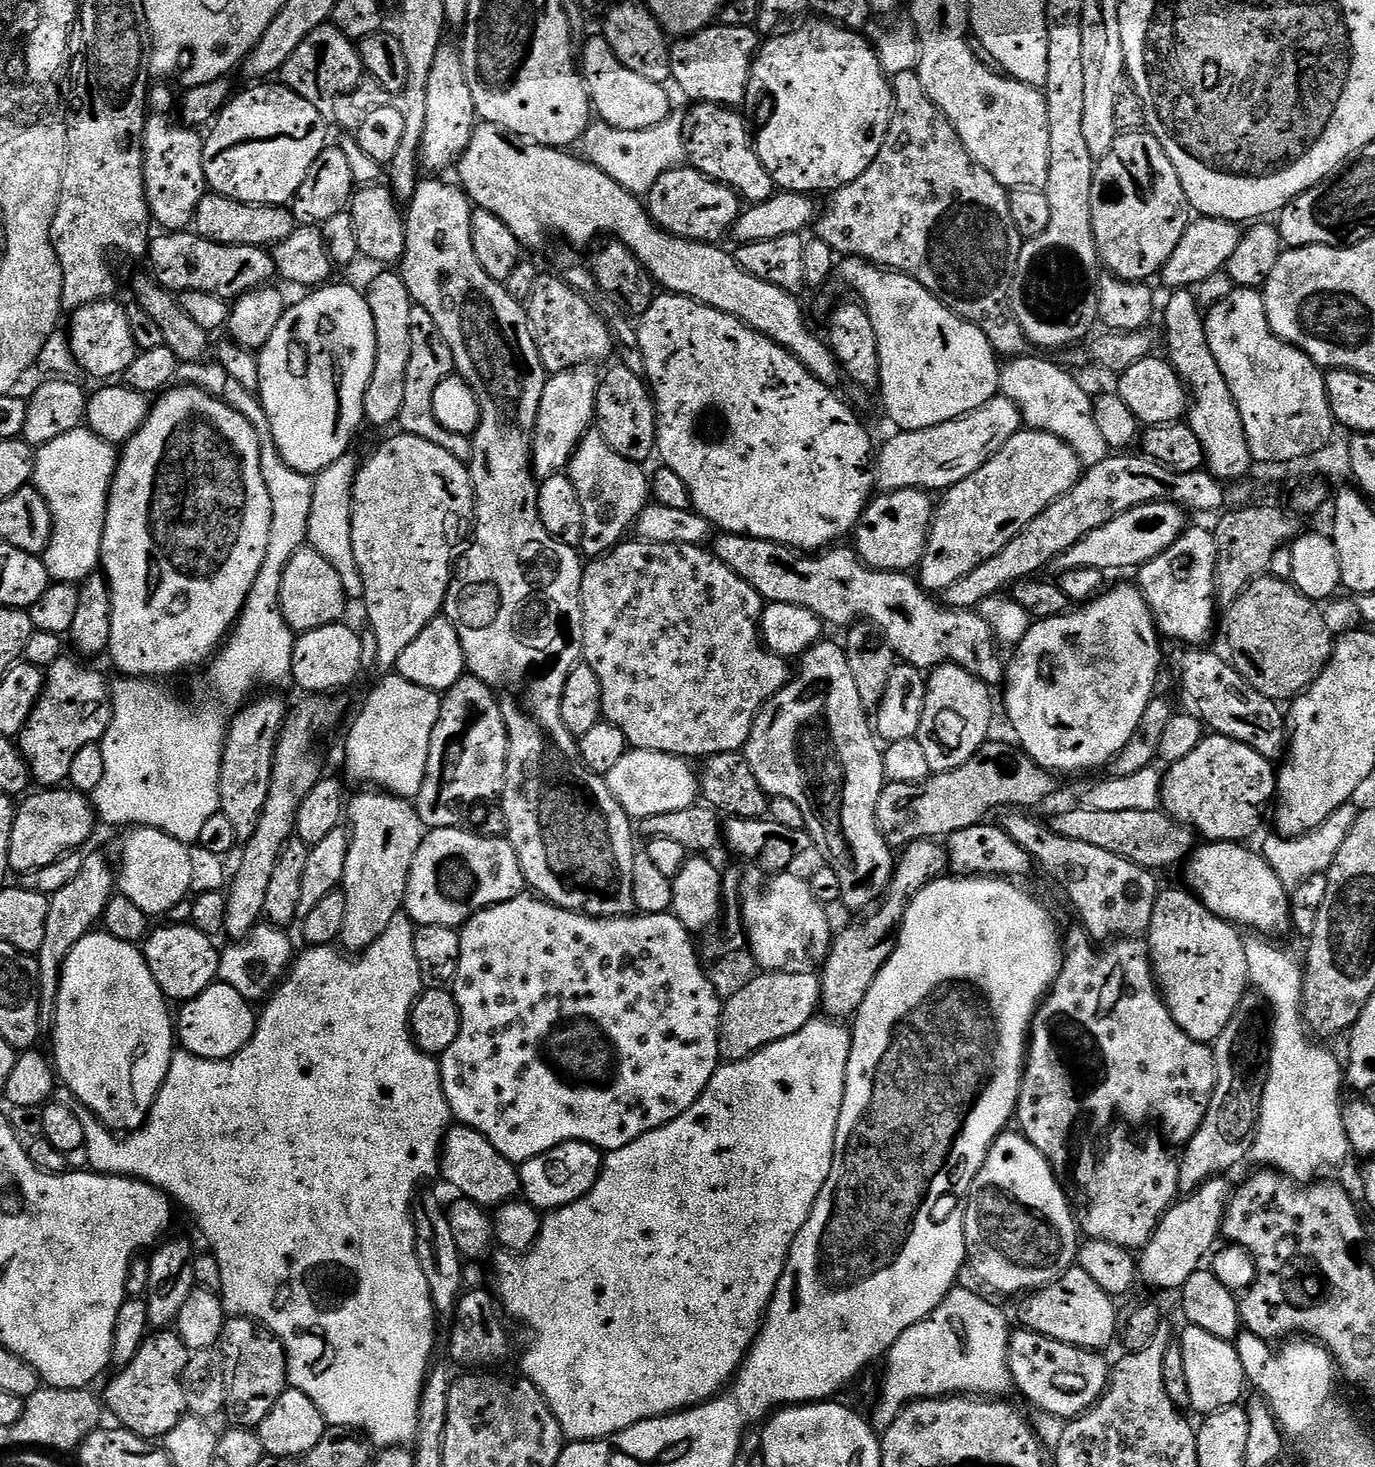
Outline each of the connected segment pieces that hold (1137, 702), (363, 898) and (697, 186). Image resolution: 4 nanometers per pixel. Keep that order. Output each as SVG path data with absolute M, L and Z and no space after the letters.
M1120 584L1117 588L1109 587L1103 594L1087 601L1081 612L1069 610L1061 616L1046 617L1037 619L1032 627L1028 629L1026 638L1016 645L1011 653L1012 661L1006 664L1006 685L1008 689L1004 692L1004 704L1008 707L1008 720L1016 731L1019 747L1028 753L1028 757L1040 764L1040 767L1057 774L1064 772L1084 772L1087 768L1100 768L1111 765L1112 759L1130 742L1134 730L1138 730L1138 722L1142 722L1142 714L1146 706L1157 695L1156 679L1160 676L1160 643L1161 637L1155 620L1152 619L1152 612L1148 609L1148 603L1140 593L1139 587L1128 584Z
M360 790L356 797L349 799L346 804L346 820L352 823L350 827L350 839L348 842L348 853L346 854L346 870L344 871L344 879L342 881L342 891L346 898L346 915L342 921L342 934L340 935L338 944L345 953L359 954L365 952L370 945L378 942L378 938L382 938L382 934L386 934L386 930L394 922L394 918L401 915L404 899L406 898L406 886L410 882L410 870L414 866L414 858L418 854L418 846L422 846L426 829L420 816L416 812L416 805L411 799L403 796L394 796L383 790Z
M681 166L671 168L666 174L662 174L662 178L658 178L658 182L654 182L646 197L646 207L648 215L669 235L680 236L683 240L699 240L701 244L716 244L723 236L727 237L731 233L741 214L742 201L733 188L706 178L706 174L694 167Z

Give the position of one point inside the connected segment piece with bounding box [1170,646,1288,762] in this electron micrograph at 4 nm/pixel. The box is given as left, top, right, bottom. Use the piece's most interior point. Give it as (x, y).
(1230, 707)

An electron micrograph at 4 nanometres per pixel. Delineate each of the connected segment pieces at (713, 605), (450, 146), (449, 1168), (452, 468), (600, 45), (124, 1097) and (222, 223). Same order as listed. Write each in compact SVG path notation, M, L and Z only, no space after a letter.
M621 542L608 553L589 559L584 564L582 574L582 590L580 605L584 619L584 654L583 663L589 664L598 674L598 682L602 690L600 710L603 719L622 732L628 740L629 749L654 750L675 756L707 758L723 752L739 752L750 738L750 730L754 726L756 716L763 708L765 700L778 695L788 685L790 679L789 661L785 657L774 654L764 647L760 639L760 615L764 612L765 601L730 566L726 566L707 547L699 544L658 545L645 542L628 544Z
M451 42L440 45L434 58L434 66L430 69L430 86L426 86L426 128L422 130L420 143L420 166L428 174L444 174L459 161L460 154L470 142L473 130L476 129L478 117L474 106L474 97L470 94L470 82L466 82L464 57L461 49Z
M459 1122L453 1123L444 1133L444 1143L440 1145L438 1164L444 1180L452 1188L457 1188L465 1200L473 1200L485 1210L495 1210L501 1204L515 1200L521 1195L520 1170L513 1161L507 1160L478 1130L468 1128Z
M407 434L395 435L390 437L365 464L363 461L359 465L352 481L352 541L354 542L354 558L358 562L358 570L362 574L362 586L364 587L362 607L364 607L365 614L368 615L367 627L374 634L374 638L378 638L376 668L380 670L382 668L388 668L384 670L395 669L402 650L406 650L406 646L410 646L410 642L414 642L414 638L418 638L418 634L422 634L422 630L426 630L428 623L441 615L444 599L448 593L448 584L452 580L454 571L454 557L457 555L456 547L460 543L462 543L461 545L465 543L464 535L467 532L469 535L473 531L476 518L476 499L472 489L472 475L468 473L467 463L454 458L454 454L446 454L446 450L442 450L442 446L434 446L434 442L426 442L426 438L418 438Z
M596 34L584 44L584 53L579 53L578 67L584 78L584 86L588 89L588 98L591 107L594 109L601 121L618 130L650 130L650 126L658 126L673 111L672 100L668 97L668 88L663 84L649 82L647 78L642 78L639 74L634 74L634 70L629 70L627 66L622 66L618 58L614 58L614 50L610 50L610 42L606 42L603 35Z
M93 930L76 943L74 950L70 950L60 975L58 998L56 999L56 1019L54 1021L56 1041L52 1044L53 1050L56 1051L54 1067L63 1087L65 1084L72 1091L71 1095L75 1099L81 1100L107 1128L117 1134L136 1132L147 1122L150 1110L158 1098L158 1090L170 1070L170 1062L174 1055L174 1016L173 1013L172 1016L168 1013L168 1007L170 1007L169 1001L166 999L164 991L158 986L158 982L154 982L154 974L150 974L150 966L146 962L143 951L137 945L122 942L106 931Z
M206 194L198 202L194 217L196 235L206 238L212 244L241 244L255 248L268 248L281 244L298 227L287 207L274 204L243 204L225 196Z

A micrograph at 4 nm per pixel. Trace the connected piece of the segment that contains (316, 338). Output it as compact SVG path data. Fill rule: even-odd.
M329 283L327 286L317 287L315 290L309 291L305 300L300 300L296 305L289 307L285 311L282 322L278 322L278 327L274 329L274 334L270 334L270 342L266 342L266 346L260 349L258 359L260 362L260 387L258 389L258 397L260 396L259 407L262 409L262 416L268 420L267 428L272 431L272 437L276 443L276 448L280 452L280 457L284 459L284 463L288 464L295 472L303 472L305 474L315 474L326 470L326 466L330 466L334 462L338 462L338 458L349 455L352 439L356 436L360 424L365 423L364 419L364 395L366 394L366 386L370 386L370 374L374 374L374 354L376 353L376 339L374 338L374 318L370 314L370 306L368 305L367 295L363 291L360 292L356 288L351 288L348 284Z

